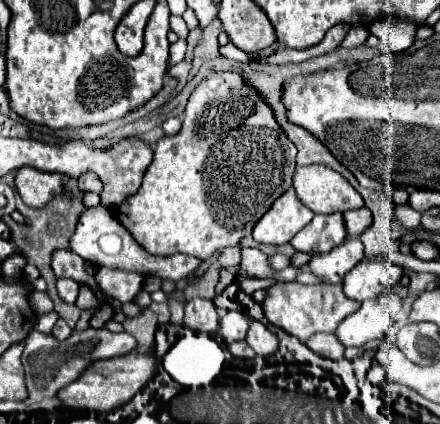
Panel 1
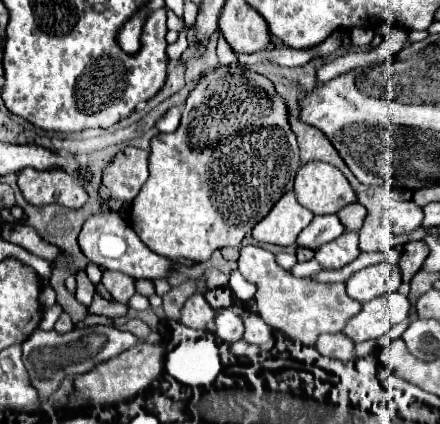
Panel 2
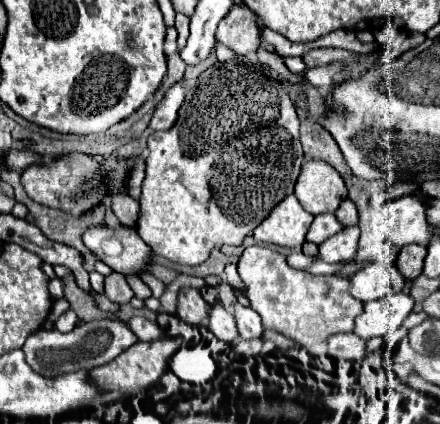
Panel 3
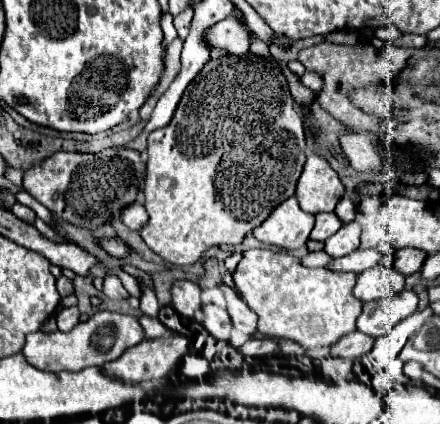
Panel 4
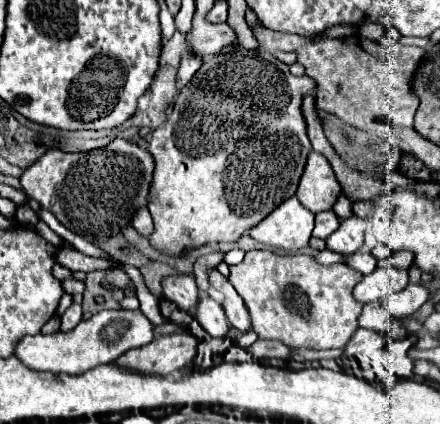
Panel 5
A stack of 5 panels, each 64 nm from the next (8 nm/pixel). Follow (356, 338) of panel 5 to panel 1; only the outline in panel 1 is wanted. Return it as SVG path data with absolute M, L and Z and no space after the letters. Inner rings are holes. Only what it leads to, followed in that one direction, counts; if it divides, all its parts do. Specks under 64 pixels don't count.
M312 334L306 342L304 342L314 354L328 358L328 360L340 360L344 346L336 340L334 334Z

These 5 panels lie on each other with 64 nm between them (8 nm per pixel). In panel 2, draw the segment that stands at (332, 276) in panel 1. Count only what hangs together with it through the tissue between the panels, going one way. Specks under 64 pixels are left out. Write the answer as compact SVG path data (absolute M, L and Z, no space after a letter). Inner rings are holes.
M344 232L340 240L334 240L332 244L324 244L324 248L316 250L316 260L324 270L340 270L352 260L356 260L360 254L358 248L358 234L356 232Z

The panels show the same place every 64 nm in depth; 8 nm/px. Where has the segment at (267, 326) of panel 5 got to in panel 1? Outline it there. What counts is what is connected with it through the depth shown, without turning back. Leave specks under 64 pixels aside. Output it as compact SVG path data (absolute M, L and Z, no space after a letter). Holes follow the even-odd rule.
M244 248L242 250L242 270L256 278L268 278L274 274L274 270L268 264L268 258L264 252L256 248ZM288 282L288 284L276 284L268 288L268 296L262 302L266 318L282 328L284 332L296 336L298 340L306 340L308 336L316 332L334 332L336 326L356 312L360 308L360 302L350 300L344 296L342 286L330 286L330 284L314 284L314 286L302 286L298 282Z

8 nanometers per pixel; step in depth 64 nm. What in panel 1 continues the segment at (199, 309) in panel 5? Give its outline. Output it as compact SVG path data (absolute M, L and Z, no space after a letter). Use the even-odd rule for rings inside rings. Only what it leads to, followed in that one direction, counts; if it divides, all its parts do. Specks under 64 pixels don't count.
M224 312L220 318L220 334L228 340L244 340L248 332L250 316L244 316L242 312Z

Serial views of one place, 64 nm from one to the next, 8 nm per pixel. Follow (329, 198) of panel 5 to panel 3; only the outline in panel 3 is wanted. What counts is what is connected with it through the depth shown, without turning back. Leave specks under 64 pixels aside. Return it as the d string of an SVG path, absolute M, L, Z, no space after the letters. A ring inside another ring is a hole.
M308 160L296 180L296 198L310 214L336 212L340 202L348 198L342 176L324 160Z

